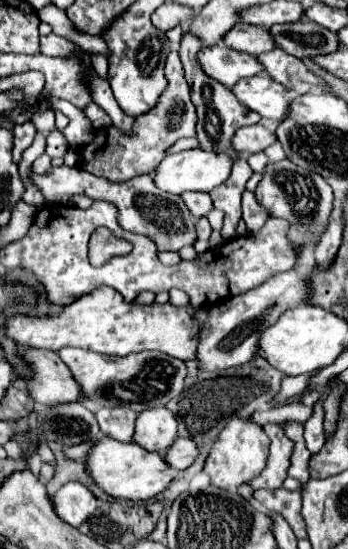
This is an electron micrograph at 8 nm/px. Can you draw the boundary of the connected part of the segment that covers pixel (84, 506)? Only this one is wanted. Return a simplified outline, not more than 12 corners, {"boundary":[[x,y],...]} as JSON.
{"boundary":[[71,481],[55,493],[59,519],[79,527],[97,509],[87,487]]}

